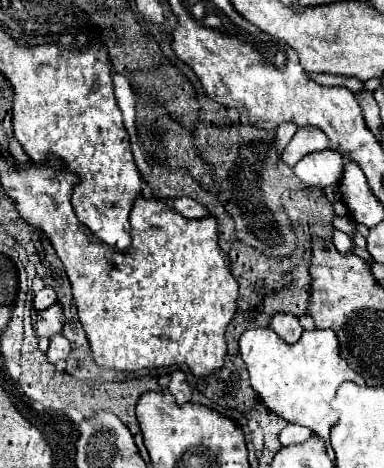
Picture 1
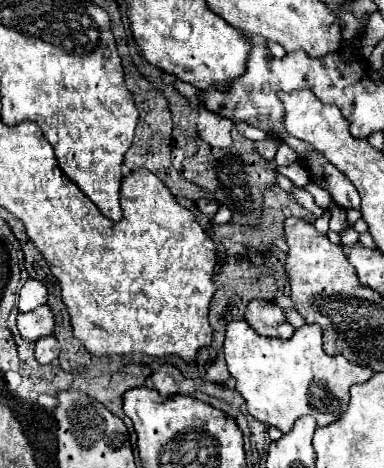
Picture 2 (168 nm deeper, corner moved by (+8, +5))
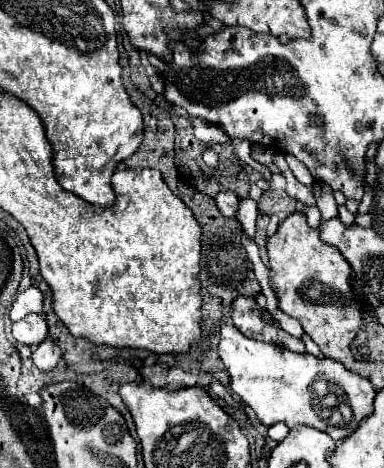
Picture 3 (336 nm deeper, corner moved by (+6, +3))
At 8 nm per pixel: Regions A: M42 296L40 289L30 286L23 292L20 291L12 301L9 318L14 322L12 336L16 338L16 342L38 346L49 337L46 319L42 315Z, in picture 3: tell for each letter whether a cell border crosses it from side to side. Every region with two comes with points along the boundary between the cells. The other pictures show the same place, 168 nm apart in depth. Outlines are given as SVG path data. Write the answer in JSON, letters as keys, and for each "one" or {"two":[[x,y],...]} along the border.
{"A":{"two":[[41,313],[32,312],[13,321]]}}

